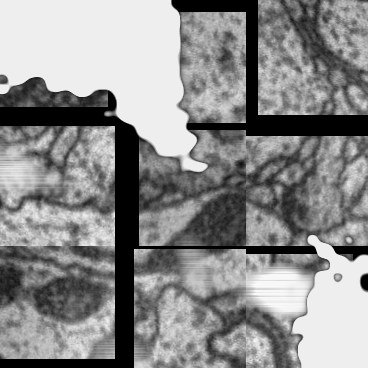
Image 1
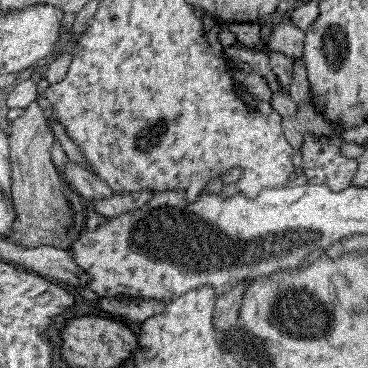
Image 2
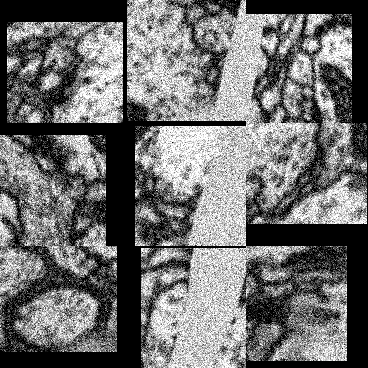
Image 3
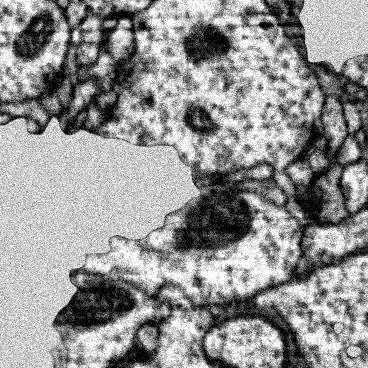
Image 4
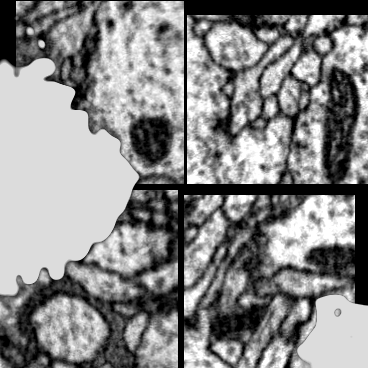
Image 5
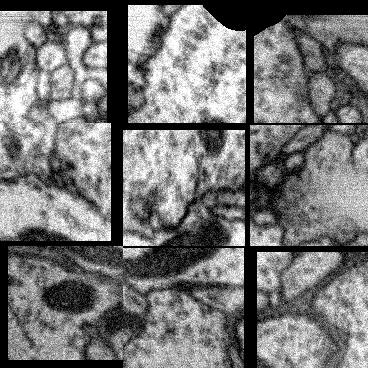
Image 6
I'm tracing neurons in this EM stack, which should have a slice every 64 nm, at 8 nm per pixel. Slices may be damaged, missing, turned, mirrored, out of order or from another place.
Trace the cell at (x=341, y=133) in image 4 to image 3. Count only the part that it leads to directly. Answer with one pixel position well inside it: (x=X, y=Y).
(x=51, y=210)

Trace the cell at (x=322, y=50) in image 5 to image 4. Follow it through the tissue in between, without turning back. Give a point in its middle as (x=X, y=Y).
(x=74, y=12)

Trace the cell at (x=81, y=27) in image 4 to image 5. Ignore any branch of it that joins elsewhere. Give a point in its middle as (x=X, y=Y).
(x=307, y=71)

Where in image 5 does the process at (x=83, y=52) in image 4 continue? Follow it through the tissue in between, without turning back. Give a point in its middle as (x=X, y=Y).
(x=289, y=98)

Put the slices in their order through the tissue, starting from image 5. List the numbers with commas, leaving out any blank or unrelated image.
5, 3, 6, 2, 1, 4

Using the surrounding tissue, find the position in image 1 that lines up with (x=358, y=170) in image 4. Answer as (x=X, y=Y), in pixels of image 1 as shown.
(x=355, y=172)

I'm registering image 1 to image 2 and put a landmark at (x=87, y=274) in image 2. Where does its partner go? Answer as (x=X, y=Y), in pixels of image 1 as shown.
(x=258, y=264)

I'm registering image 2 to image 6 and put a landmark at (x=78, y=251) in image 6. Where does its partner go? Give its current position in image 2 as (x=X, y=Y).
(x=294, y=246)

